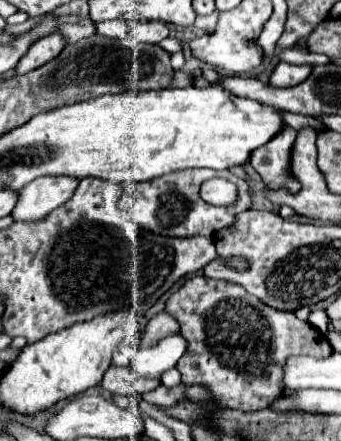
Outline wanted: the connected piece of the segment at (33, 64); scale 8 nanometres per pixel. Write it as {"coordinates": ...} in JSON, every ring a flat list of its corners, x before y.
{"coordinates":[[59,32,37,40,31,46,31,50,21,58,21,62,17,66,17,74,25,74,25,72,31,72,31,70,47,64,49,60,59,56,59,52,65,48,65,44,67,44,67,40]]}

